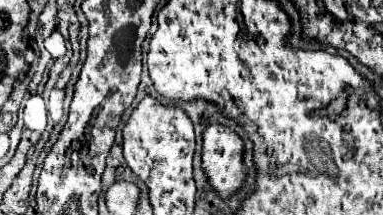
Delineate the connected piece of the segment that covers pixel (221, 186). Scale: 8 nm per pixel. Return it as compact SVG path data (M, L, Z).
M209 125L203 133L203 169L221 197L241 187L245 169L241 165L243 141L223 125Z

